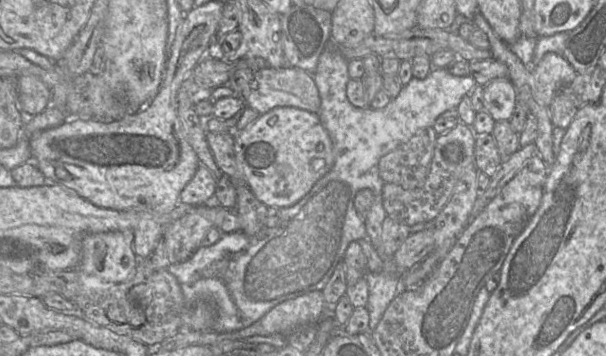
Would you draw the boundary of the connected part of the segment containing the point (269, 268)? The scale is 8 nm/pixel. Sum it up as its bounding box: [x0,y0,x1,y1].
[166,38,478,333]

